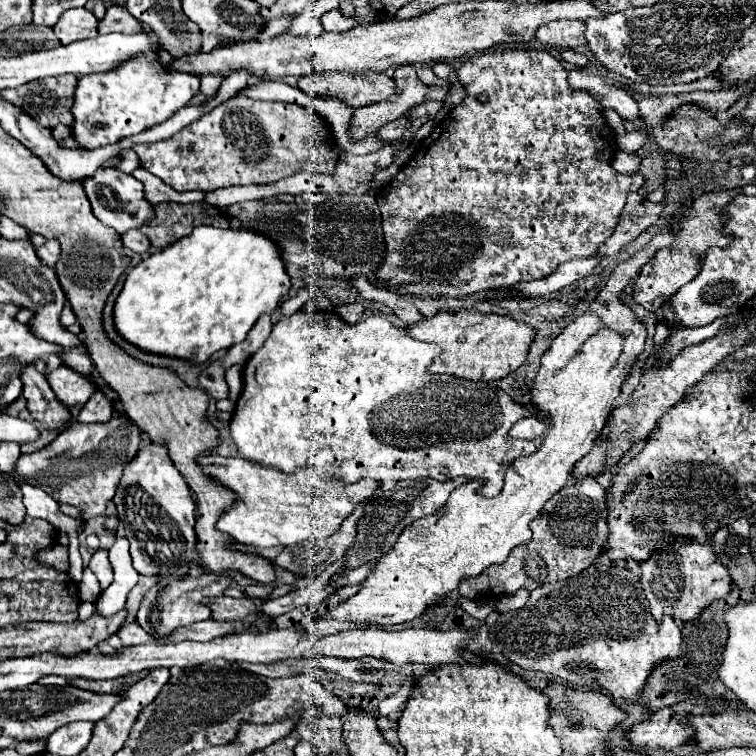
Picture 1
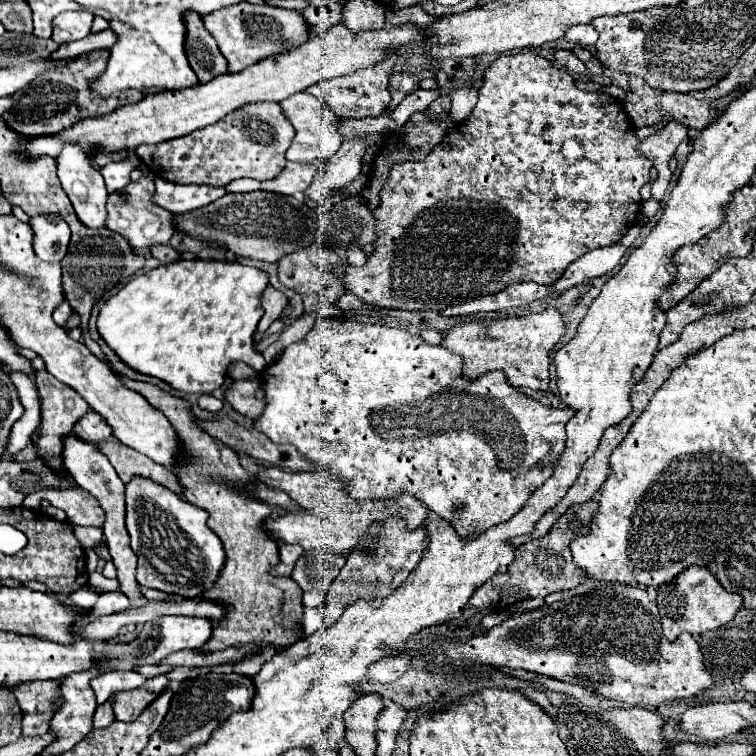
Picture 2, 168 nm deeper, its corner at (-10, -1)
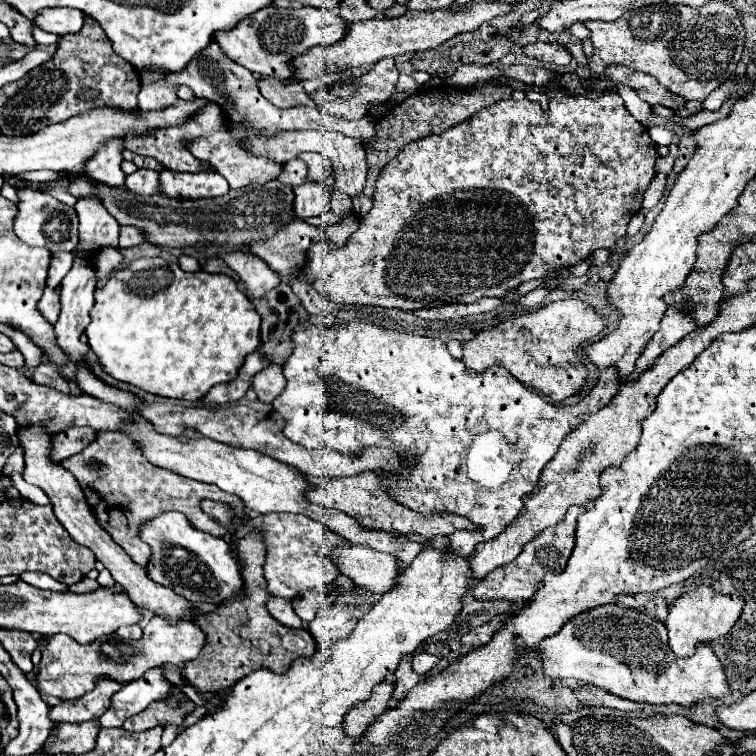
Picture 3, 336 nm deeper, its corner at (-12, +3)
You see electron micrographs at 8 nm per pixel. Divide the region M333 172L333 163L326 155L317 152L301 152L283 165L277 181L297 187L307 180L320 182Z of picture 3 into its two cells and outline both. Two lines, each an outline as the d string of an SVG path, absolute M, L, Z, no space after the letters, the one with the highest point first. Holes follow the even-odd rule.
M301 152L297 159L308 165L307 180L320 182L333 172L333 163L326 155L317 152Z
M294 158L283 165L277 181L293 188L307 181L307 176L308 165L301 159Z

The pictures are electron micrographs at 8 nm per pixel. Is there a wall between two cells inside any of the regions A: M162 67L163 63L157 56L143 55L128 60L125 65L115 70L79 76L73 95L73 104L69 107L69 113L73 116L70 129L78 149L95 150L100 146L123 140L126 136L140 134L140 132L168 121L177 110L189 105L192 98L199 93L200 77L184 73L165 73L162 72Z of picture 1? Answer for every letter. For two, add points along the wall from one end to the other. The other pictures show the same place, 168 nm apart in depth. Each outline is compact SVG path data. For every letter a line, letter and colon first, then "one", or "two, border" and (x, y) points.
A: one

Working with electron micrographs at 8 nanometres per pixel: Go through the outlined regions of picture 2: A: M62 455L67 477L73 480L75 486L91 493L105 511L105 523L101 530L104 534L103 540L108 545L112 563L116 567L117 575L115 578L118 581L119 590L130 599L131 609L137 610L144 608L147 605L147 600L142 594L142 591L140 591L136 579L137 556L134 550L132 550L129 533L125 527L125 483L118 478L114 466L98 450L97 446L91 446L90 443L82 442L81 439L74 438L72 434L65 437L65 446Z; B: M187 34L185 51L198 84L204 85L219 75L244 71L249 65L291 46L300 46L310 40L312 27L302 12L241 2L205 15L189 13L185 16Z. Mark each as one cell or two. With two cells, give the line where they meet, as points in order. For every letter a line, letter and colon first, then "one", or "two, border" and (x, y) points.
A: one
B: two, border (203, 18), (203, 25), (211, 34), (228, 64), (229, 72)

